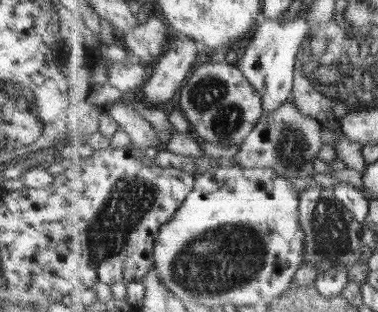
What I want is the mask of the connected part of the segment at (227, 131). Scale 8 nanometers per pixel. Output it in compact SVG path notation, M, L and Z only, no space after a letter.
M209 62L195 68L193 73L186 79L186 83L179 93L179 105L187 120L191 123L192 133L198 136L199 139L217 144L220 147L237 145L240 148L260 121L264 102L262 102L261 93L237 66L227 65L225 62Z

